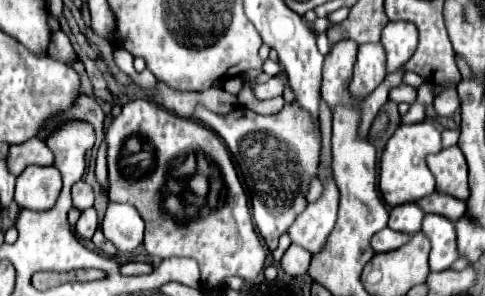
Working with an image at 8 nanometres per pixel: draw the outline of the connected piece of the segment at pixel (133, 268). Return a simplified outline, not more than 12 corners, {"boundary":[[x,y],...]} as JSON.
{"boundary":[[128,262],[120,268],[122,274],[150,274],[146,262]]}

